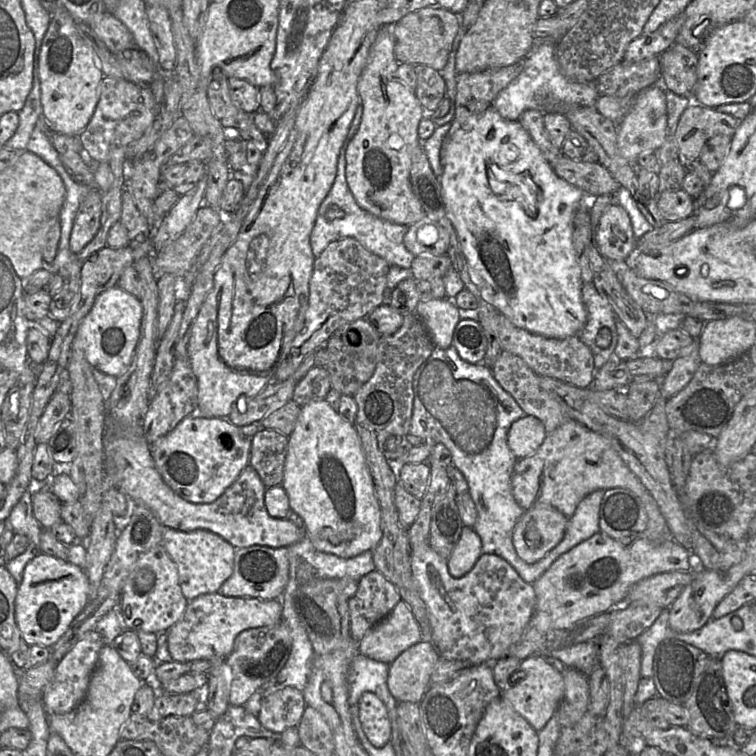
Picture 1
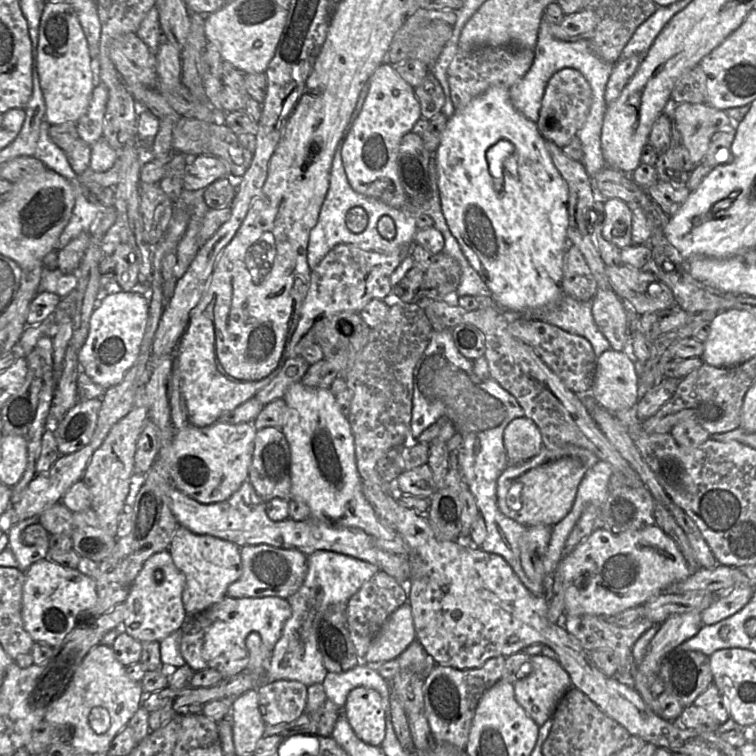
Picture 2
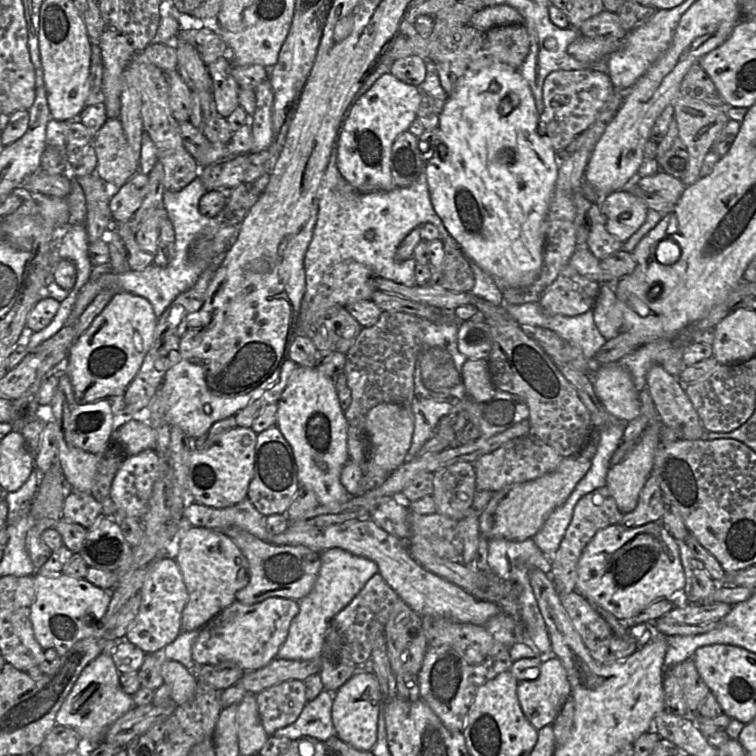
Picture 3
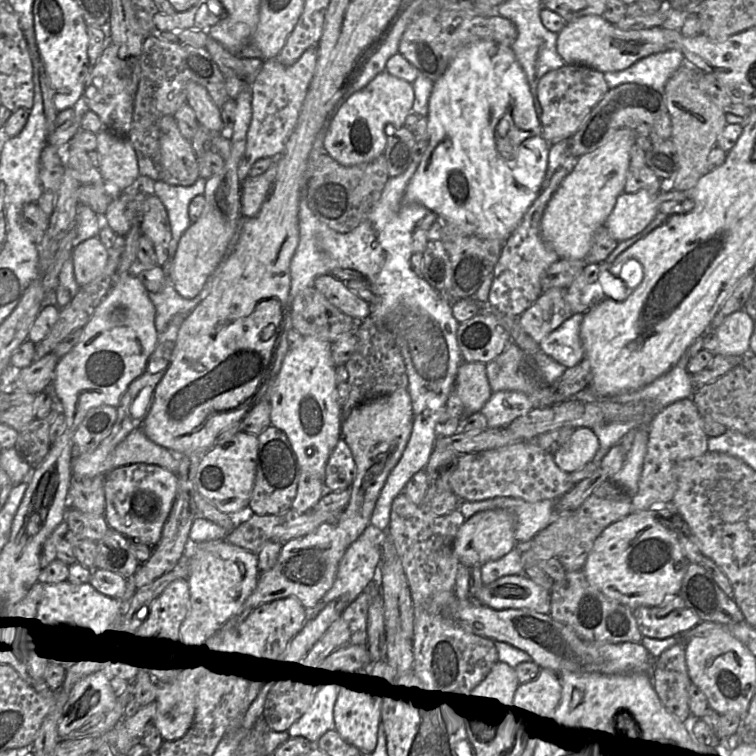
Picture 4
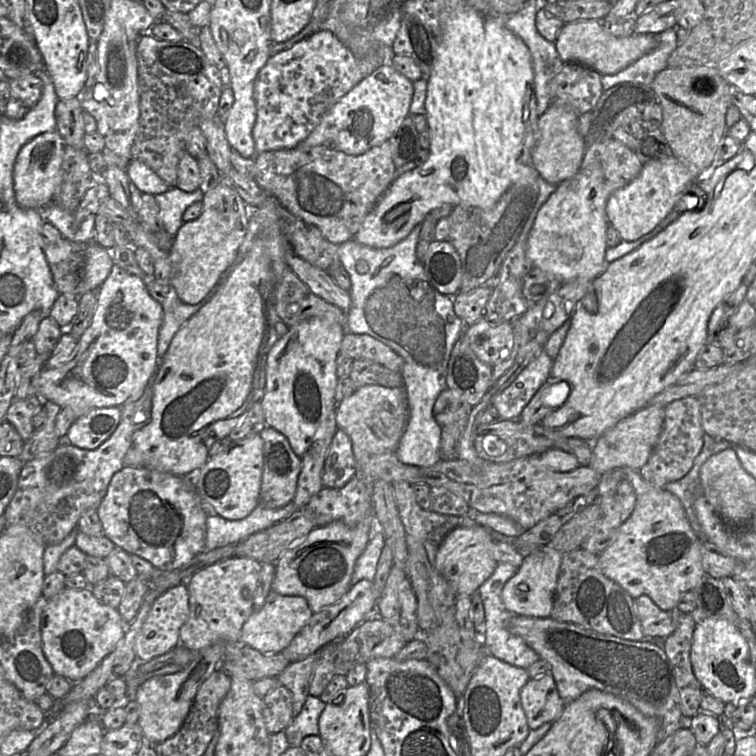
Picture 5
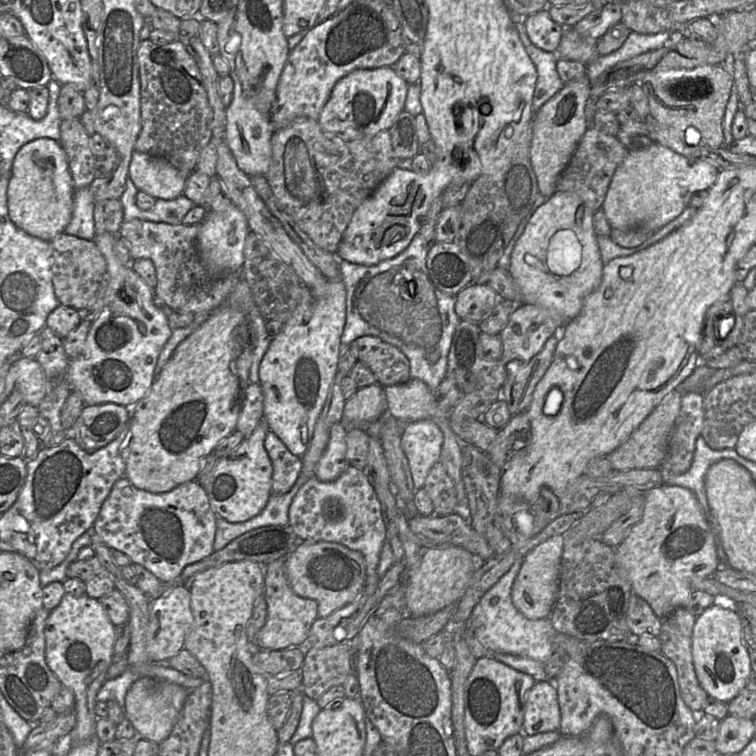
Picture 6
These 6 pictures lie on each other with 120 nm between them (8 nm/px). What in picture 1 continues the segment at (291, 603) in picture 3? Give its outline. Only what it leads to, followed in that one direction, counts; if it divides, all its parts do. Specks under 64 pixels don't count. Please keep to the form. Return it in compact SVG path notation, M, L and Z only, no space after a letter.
M219 592L209 593L191 600L179 621L166 631L168 649L174 662L210 660L213 663L208 675L208 709L216 720L230 705L229 694L233 675L225 660L232 652L234 640L244 630L279 623L282 611L283 606L280 600L228 597Z

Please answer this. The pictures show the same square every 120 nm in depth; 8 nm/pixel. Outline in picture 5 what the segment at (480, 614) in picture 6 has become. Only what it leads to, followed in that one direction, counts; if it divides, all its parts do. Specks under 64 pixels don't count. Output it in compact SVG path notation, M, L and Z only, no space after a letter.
M499 563L490 577L477 590L481 596L485 611L481 635L483 646L489 654L511 665L527 669L540 657L520 636L509 630L508 623L515 614L508 611L502 601L502 589L517 570L518 568L511 563Z

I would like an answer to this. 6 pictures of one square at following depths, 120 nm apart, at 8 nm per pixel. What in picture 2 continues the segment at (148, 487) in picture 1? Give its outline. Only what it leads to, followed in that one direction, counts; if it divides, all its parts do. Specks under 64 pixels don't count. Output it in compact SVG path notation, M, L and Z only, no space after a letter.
M249 480L227 500L211 504L201 504L187 496L174 485L169 486L170 509L178 524L195 534L211 535L232 542L239 548L246 545L269 545L276 548L293 549L308 556L318 550L333 551L376 565L394 577L401 585L409 581L408 559L378 548L362 530L334 528L319 520L294 521L287 518L274 522L265 512L265 502L257 495Z

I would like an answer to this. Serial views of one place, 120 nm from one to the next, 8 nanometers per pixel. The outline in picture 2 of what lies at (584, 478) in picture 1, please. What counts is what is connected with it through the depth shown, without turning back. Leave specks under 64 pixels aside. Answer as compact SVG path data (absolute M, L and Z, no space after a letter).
M575 445L543 446L531 459L509 465L497 481L497 504L507 517L526 527L553 526L571 510L585 473L599 460L587 449Z

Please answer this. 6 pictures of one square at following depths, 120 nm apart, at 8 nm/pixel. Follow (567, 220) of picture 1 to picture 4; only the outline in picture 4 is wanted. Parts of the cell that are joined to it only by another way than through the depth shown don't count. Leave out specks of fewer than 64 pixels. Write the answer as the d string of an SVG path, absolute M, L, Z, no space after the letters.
M480 41L462 49L453 59L445 73L433 84L428 109L429 146L420 165L411 178L406 194L411 201L423 204L435 212L441 222L451 223L460 231L485 239L506 241L519 225L524 214L543 189L548 168L551 144L542 137L541 122L534 108L534 99L524 70L516 59L511 47L493 41Z

